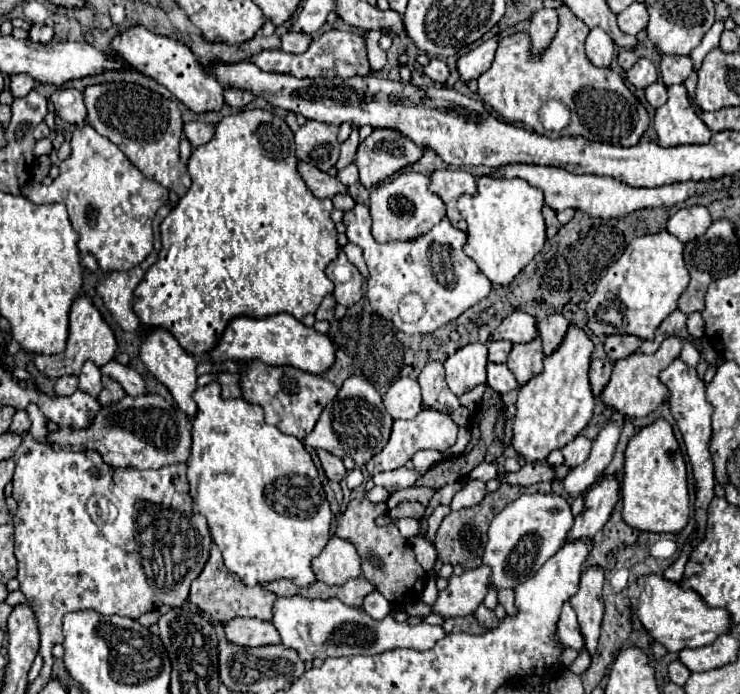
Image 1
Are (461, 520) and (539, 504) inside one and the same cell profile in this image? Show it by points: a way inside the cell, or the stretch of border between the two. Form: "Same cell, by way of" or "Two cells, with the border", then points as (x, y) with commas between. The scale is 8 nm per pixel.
Two cells, with the border (482, 564), (482, 556), (488, 541), (487, 533), (491, 521), (509, 503), (512, 503), (512, 500), (518, 499), (521, 495), (532, 492), (552, 493)

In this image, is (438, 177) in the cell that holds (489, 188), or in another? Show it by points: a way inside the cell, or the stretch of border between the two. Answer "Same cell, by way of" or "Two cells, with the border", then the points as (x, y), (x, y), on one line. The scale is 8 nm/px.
Two cells, with the border (466, 232), (468, 225), (457, 209), (457, 201), (461, 195), (476, 194), (476, 179)

